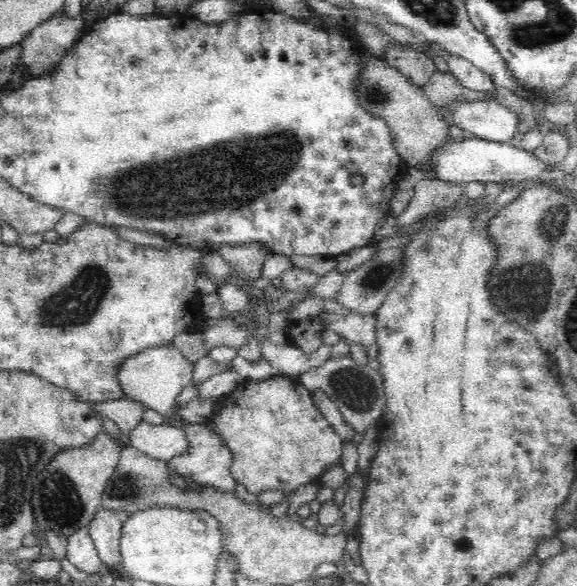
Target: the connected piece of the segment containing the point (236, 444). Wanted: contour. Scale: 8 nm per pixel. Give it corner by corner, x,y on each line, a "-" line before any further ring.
275,376
266,380
243,381
233,391
218,400
219,411
211,413
203,423
230,453
230,477
236,485
243,485
247,493
261,496
265,491
278,491
285,496
301,485
321,480
323,473
339,464
345,441
315,406
312,391
291,377

